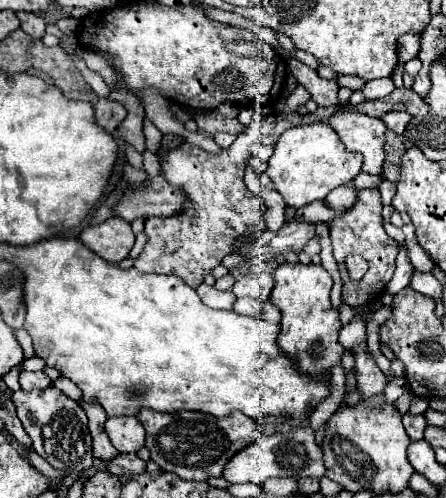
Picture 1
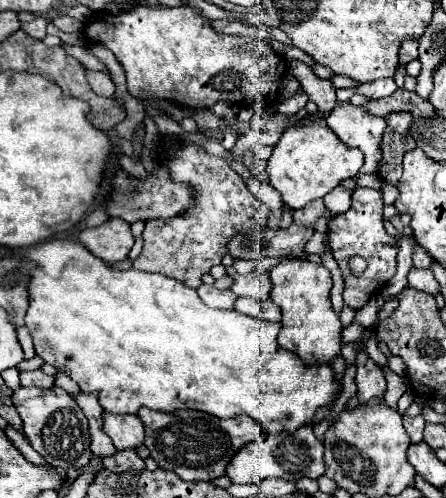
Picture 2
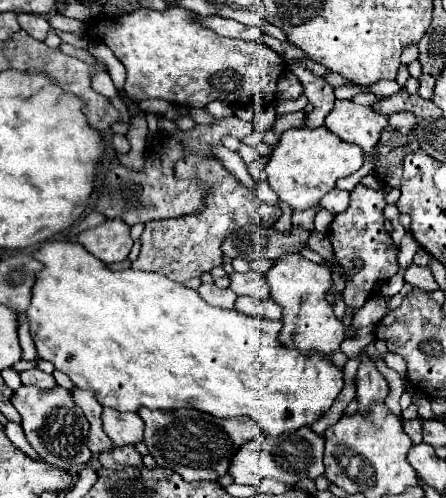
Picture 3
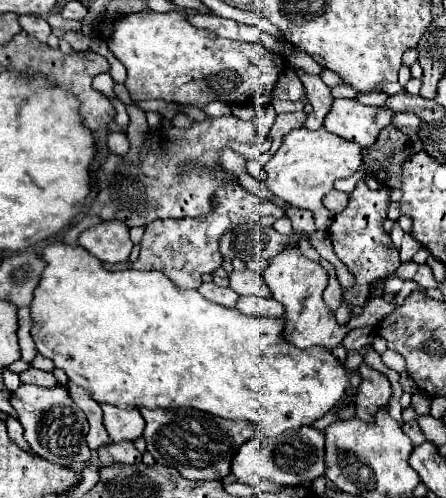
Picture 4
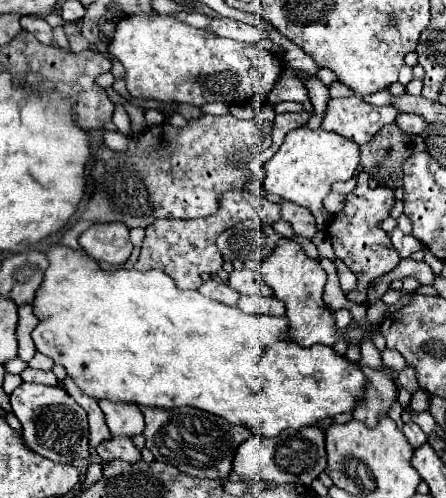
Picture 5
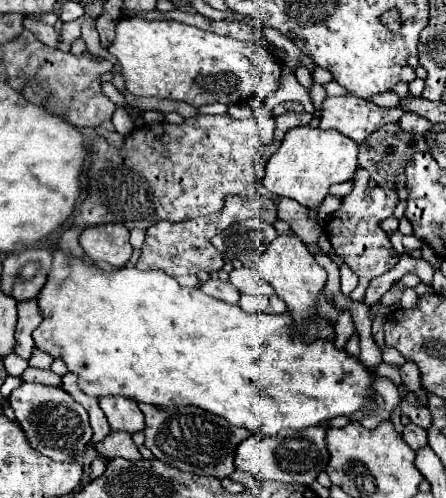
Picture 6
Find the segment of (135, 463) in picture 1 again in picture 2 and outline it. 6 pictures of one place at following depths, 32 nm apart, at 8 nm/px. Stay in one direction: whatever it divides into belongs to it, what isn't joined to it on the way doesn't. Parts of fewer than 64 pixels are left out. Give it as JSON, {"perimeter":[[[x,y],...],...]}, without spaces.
{"perimeter":[[[118,450],[112,456],[100,458],[106,470],[112,472],[126,472],[126,470],[144,470],[144,460],[136,454],[136,450]]]}

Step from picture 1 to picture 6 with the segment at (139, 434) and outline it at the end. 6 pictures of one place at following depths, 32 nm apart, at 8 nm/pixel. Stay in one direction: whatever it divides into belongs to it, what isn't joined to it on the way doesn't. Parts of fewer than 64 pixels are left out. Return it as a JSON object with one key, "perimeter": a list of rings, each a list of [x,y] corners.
{"perimeter":[[[102,396],[100,408],[104,410],[112,430],[126,430],[132,434],[144,428],[144,416],[136,400],[126,396]]]}

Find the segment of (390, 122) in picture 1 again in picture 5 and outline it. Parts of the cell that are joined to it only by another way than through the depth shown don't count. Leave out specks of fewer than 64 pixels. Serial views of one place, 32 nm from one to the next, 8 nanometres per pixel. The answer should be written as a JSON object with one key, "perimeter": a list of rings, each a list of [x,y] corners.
{"perimeter":[[[400,114],[400,116],[396,118],[396,124],[398,124],[398,128],[400,128],[402,132],[406,132],[406,134],[422,134],[424,128],[428,126],[428,122],[426,122],[424,118],[416,116],[416,114]]]}

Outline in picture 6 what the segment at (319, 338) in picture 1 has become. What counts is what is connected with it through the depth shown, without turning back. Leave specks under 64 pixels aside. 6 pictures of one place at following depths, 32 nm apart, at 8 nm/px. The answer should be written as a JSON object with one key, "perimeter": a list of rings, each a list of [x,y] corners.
{"perimeter":[[[294,230],[278,234],[276,240],[272,240],[268,244],[266,252],[256,262],[256,270],[260,272],[260,276],[264,280],[268,280],[274,286],[276,294],[282,300],[286,300],[286,304],[290,308],[288,312],[294,316],[296,322],[300,322],[302,318],[314,316],[314,314],[318,316],[316,322],[312,322],[308,332],[306,332],[310,340],[314,340],[314,338],[334,338],[334,330],[332,330],[328,318],[320,316],[316,312],[316,308],[314,308],[314,300],[316,300],[318,292],[324,288],[324,284],[326,284],[326,270],[314,260],[314,254],[306,248],[306,244],[300,240],[300,236]]]}

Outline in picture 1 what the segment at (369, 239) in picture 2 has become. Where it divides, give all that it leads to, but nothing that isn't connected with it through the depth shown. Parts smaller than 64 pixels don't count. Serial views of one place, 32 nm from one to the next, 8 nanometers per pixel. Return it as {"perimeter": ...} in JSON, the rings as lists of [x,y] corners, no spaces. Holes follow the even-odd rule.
{"perimeter":[[[370,188],[358,190],[356,202],[352,204],[352,208],[348,212],[344,212],[342,216],[336,216],[328,226],[330,226],[332,248],[334,248],[334,260],[338,262],[338,268],[340,268],[342,280],[344,280],[342,300],[344,300],[344,304],[348,304],[352,308],[362,308],[370,300],[378,298],[382,294],[382,290],[386,288],[386,284],[390,282],[390,278],[394,274],[394,266],[396,266],[396,254],[400,250],[400,246],[386,234],[386,230],[382,226],[380,192],[370,190]],[[350,254],[360,254],[362,258],[368,260],[368,272],[364,274],[362,280],[352,280],[348,276],[348,268],[346,268],[344,258]]]}

